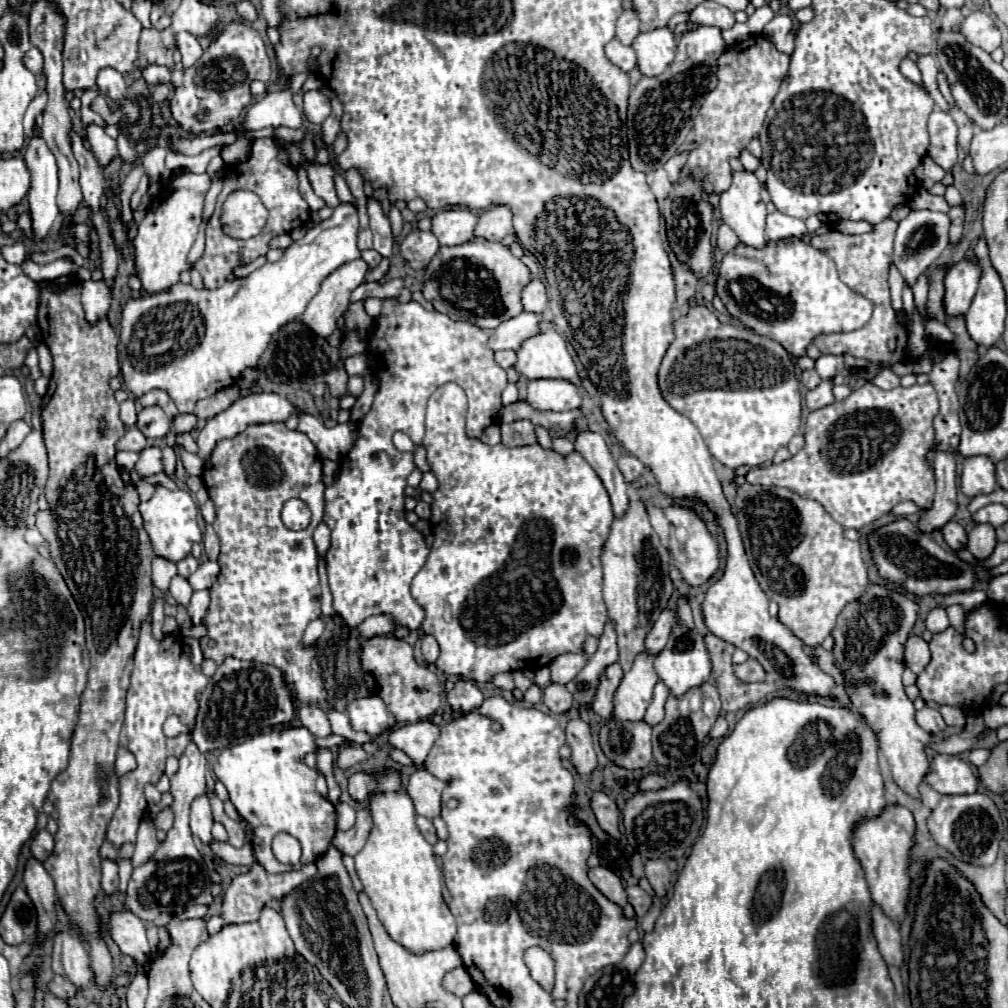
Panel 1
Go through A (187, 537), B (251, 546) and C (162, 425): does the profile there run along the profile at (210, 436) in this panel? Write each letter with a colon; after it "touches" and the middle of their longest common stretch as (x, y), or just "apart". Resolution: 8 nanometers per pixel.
A: apart
B: touches (242, 431)
C: apart

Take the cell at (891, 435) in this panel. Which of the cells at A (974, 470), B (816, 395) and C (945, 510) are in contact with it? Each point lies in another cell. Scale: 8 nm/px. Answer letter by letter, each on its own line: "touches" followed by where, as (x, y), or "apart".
A: apart
B: touches (821, 407)
C: touches (934, 486)

